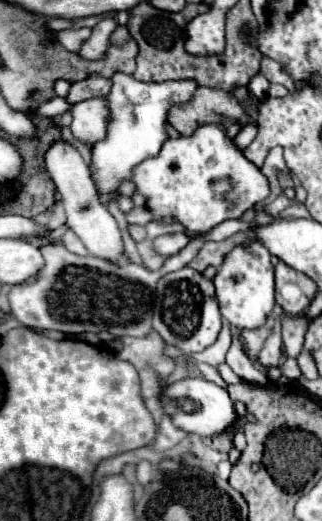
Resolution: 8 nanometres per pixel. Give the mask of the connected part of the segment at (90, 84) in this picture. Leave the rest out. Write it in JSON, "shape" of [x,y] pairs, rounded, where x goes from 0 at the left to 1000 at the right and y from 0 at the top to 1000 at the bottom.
{"shape":[[[270,150],[270,154],[252,154],[252,157],[227,157],[220,161],[220,173],[208,180],[208,196],[214,200],[233,200],[233,196],[252,196],[252,192],[270,192],[270,188],[289,188],[289,184],[326,184],[339,177],[339,157],[314,154],[314,150]]]}

